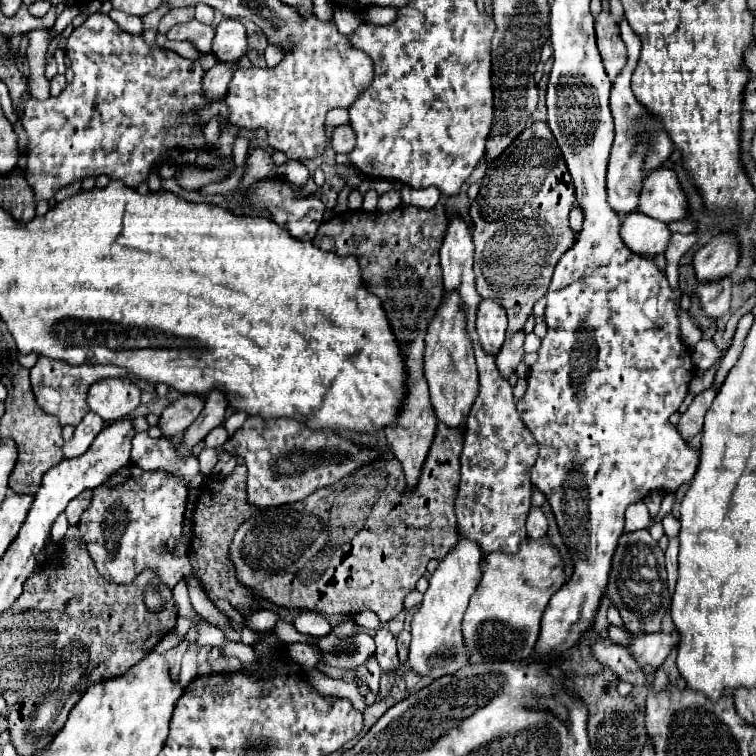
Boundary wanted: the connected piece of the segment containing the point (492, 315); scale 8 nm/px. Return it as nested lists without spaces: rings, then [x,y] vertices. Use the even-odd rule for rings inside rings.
[[[482,301],[476,313],[476,333],[482,349],[496,355],[504,343],[506,333],[506,311],[496,301]]]

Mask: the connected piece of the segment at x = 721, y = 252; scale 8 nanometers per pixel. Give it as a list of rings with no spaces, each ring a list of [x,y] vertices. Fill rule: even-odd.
[[[714,237],[694,255],[694,271],[698,283],[712,283],[736,269],[740,259],[738,243],[732,237]]]

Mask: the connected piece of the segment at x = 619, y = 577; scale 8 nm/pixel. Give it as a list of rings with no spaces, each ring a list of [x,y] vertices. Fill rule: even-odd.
[[[640,529],[640,531],[632,531],[632,533],[622,533],[614,559],[612,559],[612,569],[610,569],[610,581],[608,581],[608,589],[606,595],[610,599],[612,605],[616,605],[616,609],[622,615],[622,621],[626,625],[626,629],[630,633],[654,633],[660,631],[660,621],[662,615],[668,607],[670,595],[666,593],[666,565],[664,565],[664,551],[658,547],[658,541],[652,539],[652,535],[648,533],[648,529]]]

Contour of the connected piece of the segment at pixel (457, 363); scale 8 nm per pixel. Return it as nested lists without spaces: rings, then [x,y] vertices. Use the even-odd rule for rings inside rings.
[[[444,293],[428,331],[424,351],[424,375],[430,385],[430,397],[436,417],[448,427],[460,427],[470,413],[470,407],[478,393],[478,371],[474,361],[474,347],[466,333],[466,309],[458,293]]]

